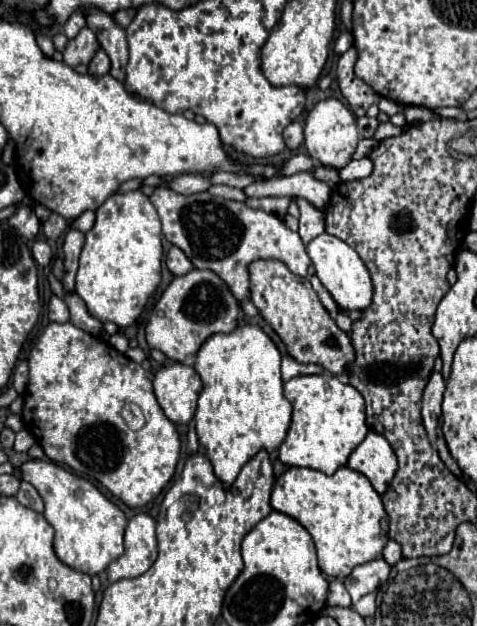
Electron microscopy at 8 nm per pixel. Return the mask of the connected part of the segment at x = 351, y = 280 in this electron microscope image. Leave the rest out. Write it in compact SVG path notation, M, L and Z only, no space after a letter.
M322 233L306 245L306 253L312 259L318 279L330 291L330 295L334 297L336 305L342 311L364 311L372 303L370 273L364 265L364 261L360 259L360 255L350 245L346 245L342 239L338 239L334 235Z

